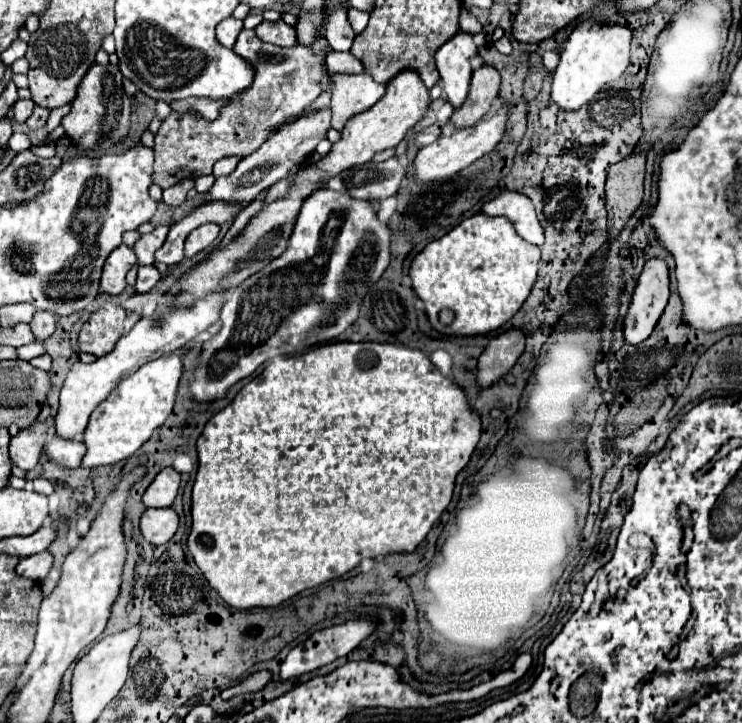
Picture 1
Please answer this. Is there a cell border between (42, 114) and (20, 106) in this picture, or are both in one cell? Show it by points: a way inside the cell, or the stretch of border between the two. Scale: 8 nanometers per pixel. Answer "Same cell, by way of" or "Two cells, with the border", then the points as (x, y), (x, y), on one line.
Two cells, with the border (25, 123), (31, 117), (35, 105)

